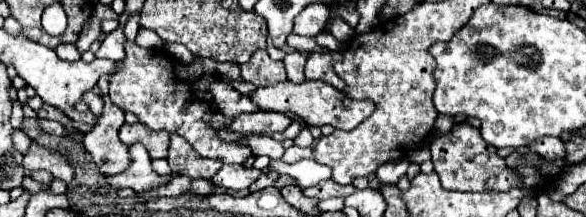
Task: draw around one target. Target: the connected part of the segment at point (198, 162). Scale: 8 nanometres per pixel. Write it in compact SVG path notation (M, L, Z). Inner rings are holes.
M180 135L170 137L170 153L166 159L170 163L172 173L186 175L192 179L198 179L198 177L208 179L222 167L220 161L204 159L204 157L196 155L196 151L188 145L188 141L180 139Z

